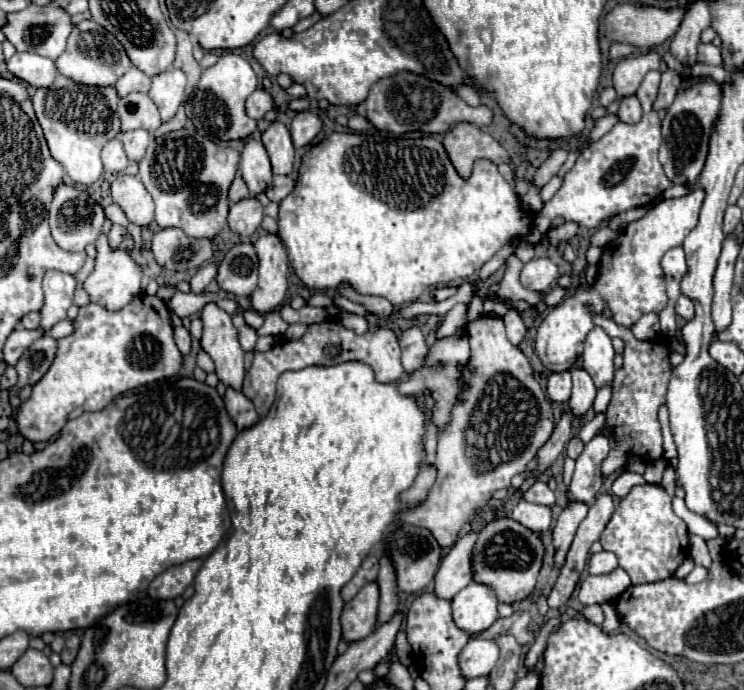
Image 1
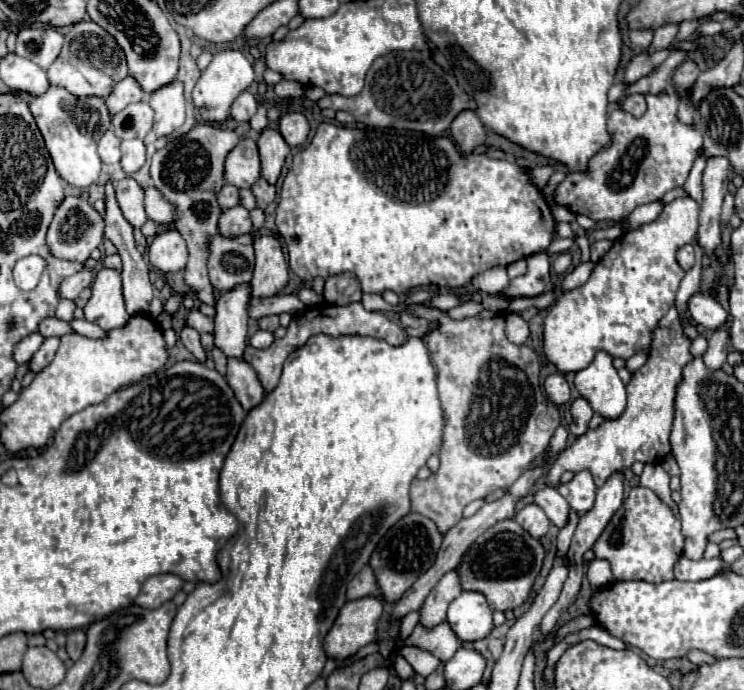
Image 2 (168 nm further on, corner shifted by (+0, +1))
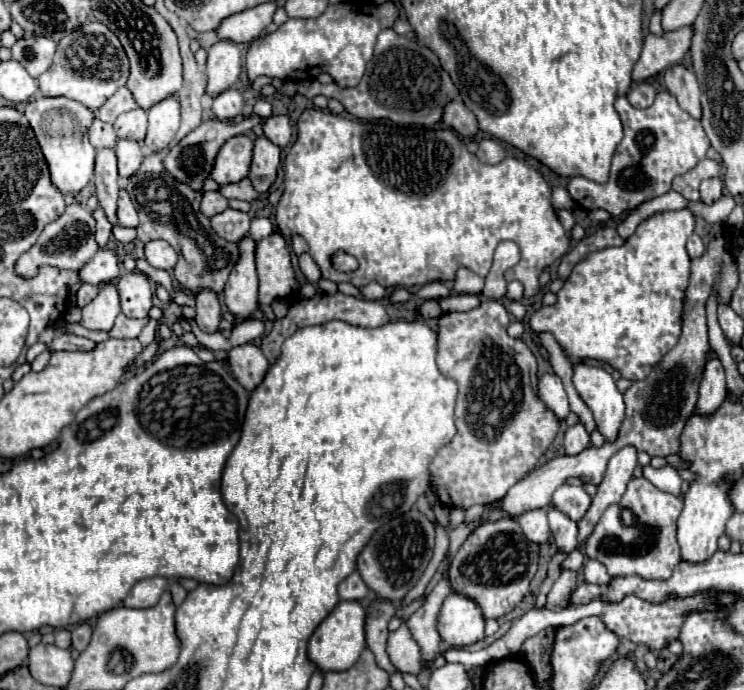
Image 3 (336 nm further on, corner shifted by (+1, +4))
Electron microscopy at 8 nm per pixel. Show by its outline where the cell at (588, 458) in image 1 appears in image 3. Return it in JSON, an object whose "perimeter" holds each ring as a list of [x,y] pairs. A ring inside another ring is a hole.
{"perimeter":[[[562,484],[552,496],[552,506],[568,518],[572,518],[574,522],[578,522],[590,506],[590,496],[580,486]]]}

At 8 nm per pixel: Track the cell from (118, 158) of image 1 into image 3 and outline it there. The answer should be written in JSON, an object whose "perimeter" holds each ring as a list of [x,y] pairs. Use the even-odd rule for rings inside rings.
{"perimeter":[[[96,118],[88,130],[88,136],[90,136],[90,142],[94,148],[104,148],[104,146],[116,146],[116,134],[114,134],[114,128],[112,124],[106,124],[102,122],[100,118]]]}

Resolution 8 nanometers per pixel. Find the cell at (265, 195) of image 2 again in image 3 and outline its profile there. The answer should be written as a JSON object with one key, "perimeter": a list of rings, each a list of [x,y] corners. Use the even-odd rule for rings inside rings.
{"perimeter":[[[244,178],[244,180],[236,182],[236,184],[226,184],[226,186],[222,186],[218,192],[220,192],[222,196],[226,196],[228,200],[230,200],[230,198],[236,198],[236,200],[252,202],[252,200],[258,198],[258,194],[256,194],[256,190],[252,188],[252,184],[248,182],[248,178]]]}

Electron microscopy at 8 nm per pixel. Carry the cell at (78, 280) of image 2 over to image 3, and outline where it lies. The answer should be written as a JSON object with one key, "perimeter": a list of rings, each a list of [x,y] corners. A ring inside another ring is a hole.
{"perimeter":[[[100,248],[94,258],[80,270],[80,280],[88,284],[106,284],[120,276],[120,256],[116,250]]]}

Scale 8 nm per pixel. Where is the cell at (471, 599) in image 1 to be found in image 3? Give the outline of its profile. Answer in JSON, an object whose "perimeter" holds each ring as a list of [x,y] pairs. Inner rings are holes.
{"perimeter":[[[452,592],[438,612],[436,630],[452,648],[464,648],[484,638],[484,616],[472,598]]]}

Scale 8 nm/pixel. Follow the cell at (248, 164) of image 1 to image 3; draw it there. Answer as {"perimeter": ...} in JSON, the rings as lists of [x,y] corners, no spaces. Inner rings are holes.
{"perimeter":[[[244,134],[228,138],[214,160],[210,178],[218,184],[232,184],[246,178],[252,162],[252,146],[252,140]]]}

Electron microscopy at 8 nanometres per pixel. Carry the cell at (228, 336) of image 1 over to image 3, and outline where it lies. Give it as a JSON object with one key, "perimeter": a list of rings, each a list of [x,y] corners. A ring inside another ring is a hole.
{"perimeter":[[[246,234],[240,242],[240,260],[232,268],[232,274],[224,288],[224,302],[232,314],[240,320],[246,320],[258,308],[258,276],[256,276],[256,262],[254,250],[256,242]]]}

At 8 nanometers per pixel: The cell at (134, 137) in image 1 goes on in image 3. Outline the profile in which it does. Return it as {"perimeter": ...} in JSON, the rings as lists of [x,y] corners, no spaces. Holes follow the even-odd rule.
{"perimeter":[[[118,140],[116,156],[118,156],[118,174],[122,178],[130,178],[132,174],[138,172],[140,164],[144,160],[144,150],[142,150],[142,146],[138,142]]]}

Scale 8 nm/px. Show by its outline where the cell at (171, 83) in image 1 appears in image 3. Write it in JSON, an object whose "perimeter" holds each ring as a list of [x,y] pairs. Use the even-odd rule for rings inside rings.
{"perimeter":[[[176,96],[166,98],[164,102],[158,102],[148,110],[148,132],[144,138],[144,146],[152,152],[158,152],[166,148],[180,124],[180,102]]]}

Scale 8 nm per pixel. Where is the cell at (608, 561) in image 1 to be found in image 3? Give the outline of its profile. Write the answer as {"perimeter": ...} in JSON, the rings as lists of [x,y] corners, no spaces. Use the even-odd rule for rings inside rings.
{"perimeter":[[[586,560],[586,564],[584,564],[584,578],[588,582],[592,582],[592,584],[608,584],[610,582],[610,574],[596,560]]]}

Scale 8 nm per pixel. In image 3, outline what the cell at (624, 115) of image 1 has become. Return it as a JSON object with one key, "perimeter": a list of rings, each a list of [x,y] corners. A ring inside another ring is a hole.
{"perimeter":[[[636,82],[630,88],[630,92],[628,92],[628,102],[632,106],[636,106],[636,108],[648,108],[648,106],[652,106],[654,98],[656,98],[656,90],[648,82]]]}

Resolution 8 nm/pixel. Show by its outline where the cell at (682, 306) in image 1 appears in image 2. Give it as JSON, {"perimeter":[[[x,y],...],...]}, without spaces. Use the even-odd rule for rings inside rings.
{"perimeter":[[[695,293],[689,299],[687,309],[695,323],[709,327],[709,329],[715,329],[717,325],[725,323],[725,319],[727,319],[727,311],[713,297],[707,297],[705,293]]]}

